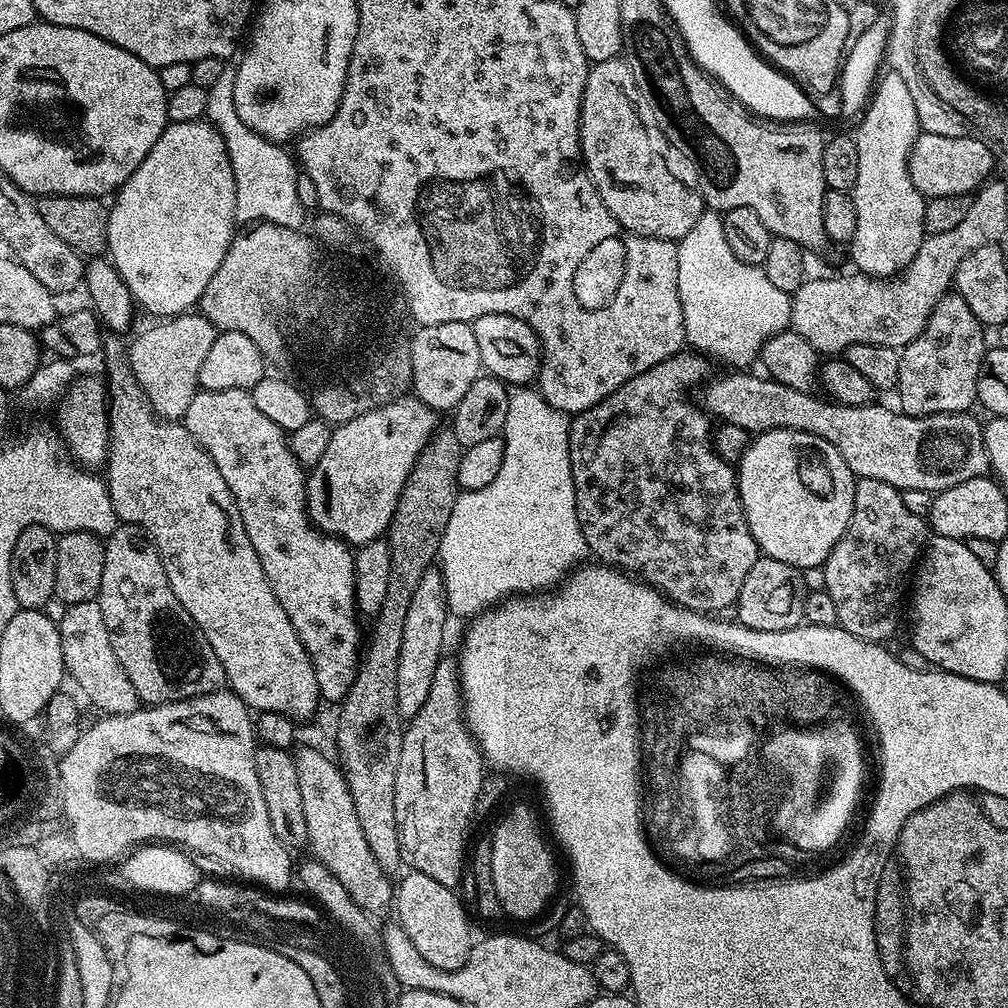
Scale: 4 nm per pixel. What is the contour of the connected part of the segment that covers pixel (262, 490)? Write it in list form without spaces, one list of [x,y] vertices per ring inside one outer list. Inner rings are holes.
[[[242,388],[238,390],[197,391],[196,397],[190,402],[190,406],[186,406],[186,414],[182,418],[182,423],[187,432],[200,443],[202,450],[206,450],[206,454],[210,454],[214,466],[218,466],[218,474],[222,474],[222,478],[226,478],[226,486],[238,506],[240,517],[246,526],[246,534],[254,546],[254,554],[258,554],[258,562],[262,562],[262,570],[266,574],[266,578],[270,582],[270,586],[274,590],[274,594],[278,598],[282,610],[286,610],[286,618],[290,618],[290,626],[294,626],[294,630],[298,634],[302,646],[309,656],[311,656],[313,664],[316,665],[316,681],[318,682],[318,686],[322,690],[333,688],[337,692],[337,697],[343,698],[348,693],[349,686],[356,681],[356,671],[362,661],[362,636],[360,640],[359,624],[361,621],[358,619],[356,610],[356,558],[353,549],[345,544],[339,536],[330,536],[326,532],[321,532],[308,519],[306,468],[305,465],[298,462],[298,458],[292,453],[289,437],[278,426],[274,426],[274,422],[270,422],[270,418],[266,418],[266,414],[262,414],[262,410],[258,410],[258,406],[254,406],[254,398],[251,391]]]

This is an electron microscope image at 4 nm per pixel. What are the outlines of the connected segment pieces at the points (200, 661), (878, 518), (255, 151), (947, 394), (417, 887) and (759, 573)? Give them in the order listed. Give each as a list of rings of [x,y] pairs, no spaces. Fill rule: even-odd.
[[[117,523],[116,529],[106,538],[104,550],[105,566],[98,603],[106,622],[110,646],[114,646],[114,654],[122,670],[126,670],[126,678],[130,678],[141,702],[148,706],[173,704],[179,700],[221,691],[226,684],[222,662],[218,662],[218,654],[210,650],[210,642],[206,642],[194,618],[190,618],[190,614],[186,614],[178,602],[166,578],[162,558],[143,528],[136,524]]]
[[[874,478],[856,480],[854,490],[854,510],[850,514],[848,529],[842,538],[830,550],[825,558],[822,569],[824,572],[824,589],[834,598],[834,606],[838,610],[837,625],[850,634],[863,640],[888,642],[900,624],[900,599],[905,599],[904,583],[909,583],[914,569],[922,556],[922,549],[926,544],[925,517],[910,514],[906,502],[902,502],[901,489],[890,486],[886,482],[878,482]]]
[[[226,66],[214,86],[207,88],[208,97],[204,116],[208,123],[222,134],[226,142],[226,154],[230,158],[230,166],[234,170],[234,186],[236,187],[236,219],[241,225],[251,226],[257,222],[277,224],[287,228],[303,229],[306,209],[298,200],[295,185],[298,164],[290,155],[287,147],[273,140],[259,136],[242,118],[238,118],[238,106],[234,106],[234,78],[236,69]]]
[[[945,298],[937,304],[920,338],[900,352],[898,382],[899,411],[907,416],[929,416],[943,412],[967,412],[977,403],[978,370],[984,360],[986,343],[979,320],[962,298]]]
[[[405,871],[399,877],[398,887],[394,892],[394,912],[397,912],[398,922],[406,930],[410,942],[418,949],[426,962],[438,966],[438,970],[453,972],[466,962],[472,953],[474,935],[468,925],[468,912],[457,893],[451,888],[442,886],[442,882],[434,882],[427,874]]]
[[[761,555],[760,559],[754,562],[754,566],[750,566],[746,582],[742,582],[740,597],[734,605],[735,619],[747,628],[767,632],[796,628],[804,623],[804,603],[808,594],[809,590],[804,584],[804,573],[801,569]]]

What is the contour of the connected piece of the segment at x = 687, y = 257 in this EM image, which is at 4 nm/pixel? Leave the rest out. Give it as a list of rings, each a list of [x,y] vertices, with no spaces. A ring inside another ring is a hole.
[[[705,210],[698,218],[698,222],[694,222],[694,230],[690,230],[690,234],[686,234],[678,241],[678,294],[682,302],[682,314],[684,315],[684,339],[695,351],[711,358],[713,361],[721,360],[724,364],[732,364],[733,369],[744,370],[749,367],[751,360],[755,361],[759,357],[761,348],[764,343],[774,334],[785,331],[792,322],[792,298],[789,293],[778,290],[778,286],[774,286],[774,282],[770,282],[770,278],[766,278],[763,267],[747,264],[737,258],[730,246],[726,243],[726,232],[724,230],[724,217],[719,211]]]

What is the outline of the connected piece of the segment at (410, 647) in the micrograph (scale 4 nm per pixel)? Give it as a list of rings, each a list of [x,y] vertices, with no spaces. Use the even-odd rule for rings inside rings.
[[[433,566],[426,574],[422,574],[422,582],[418,582],[418,590],[414,593],[414,599],[410,602],[410,611],[406,614],[406,626],[402,630],[402,650],[398,654],[398,710],[401,717],[411,718],[422,710],[426,698],[430,694],[430,682],[434,682],[434,670],[442,659],[440,652],[444,648],[444,627],[450,621],[448,603],[446,602],[446,586],[444,576],[439,567]]]

